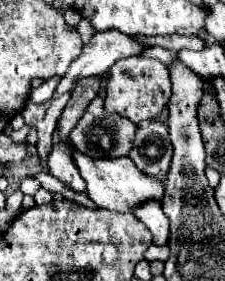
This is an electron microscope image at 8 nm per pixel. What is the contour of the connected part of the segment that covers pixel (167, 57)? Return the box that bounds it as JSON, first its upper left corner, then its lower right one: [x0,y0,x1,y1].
[141,46,177,64]

